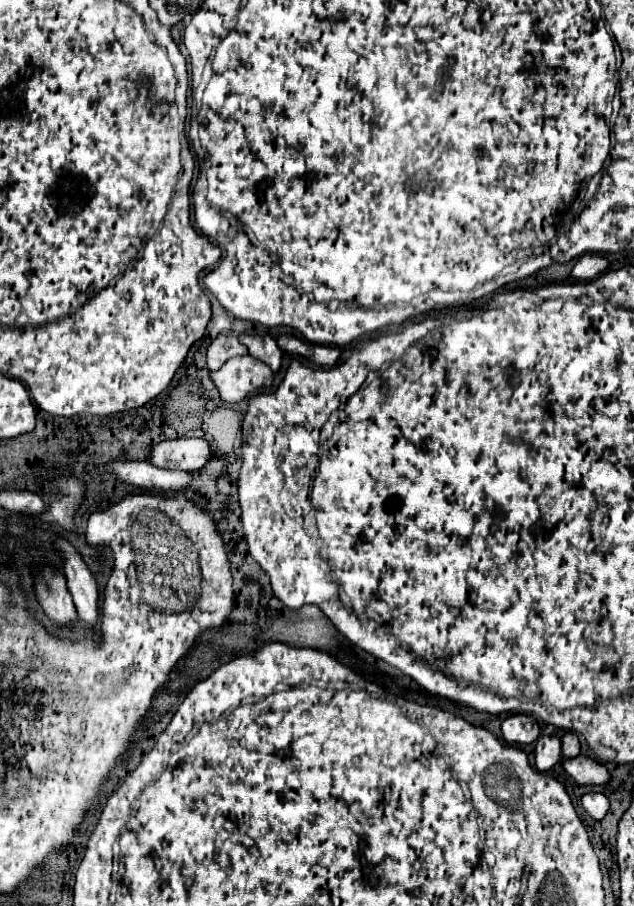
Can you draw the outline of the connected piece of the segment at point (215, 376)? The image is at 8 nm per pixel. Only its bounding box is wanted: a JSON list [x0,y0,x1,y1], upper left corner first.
[211,355,273,403]

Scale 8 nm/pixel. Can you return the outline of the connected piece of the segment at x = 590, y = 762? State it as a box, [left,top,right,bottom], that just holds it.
[563,755,611,785]

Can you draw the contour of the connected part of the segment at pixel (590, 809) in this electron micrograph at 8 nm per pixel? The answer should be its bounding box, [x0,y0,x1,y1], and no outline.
[581,793,609,821]

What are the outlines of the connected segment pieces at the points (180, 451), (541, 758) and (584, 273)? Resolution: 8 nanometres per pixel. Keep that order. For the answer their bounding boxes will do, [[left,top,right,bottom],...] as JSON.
[[151,437,215,471],[535,735,561,771],[573,255,609,281]]

